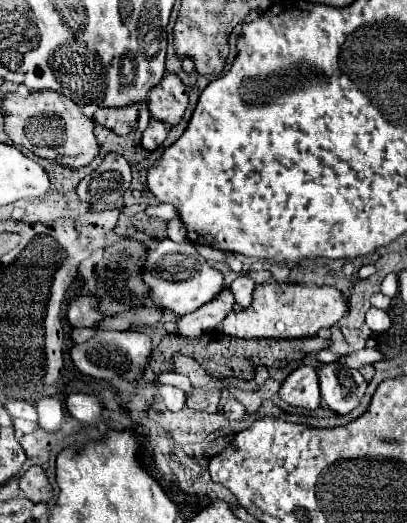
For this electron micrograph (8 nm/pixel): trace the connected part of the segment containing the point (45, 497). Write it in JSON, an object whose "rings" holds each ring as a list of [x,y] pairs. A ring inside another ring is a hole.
{"rings":[[[31,466],[21,476],[21,490],[31,502],[49,502],[53,498],[53,488],[41,466]]]}

